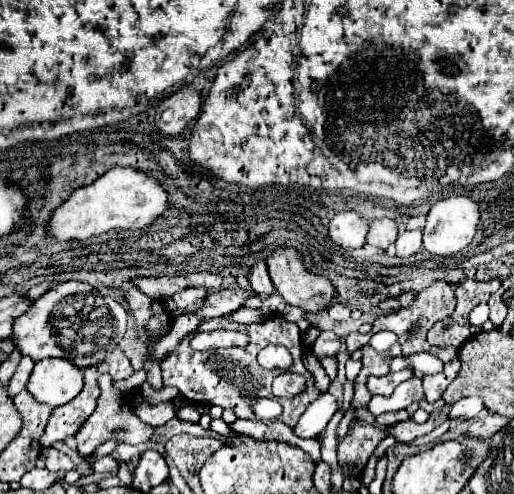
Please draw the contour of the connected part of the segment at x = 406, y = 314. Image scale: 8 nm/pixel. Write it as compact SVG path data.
M436 281L432 283L428 289L420 291L412 303L404 309L398 309L398 311L392 311L392 313L386 313L386 315L380 315L372 327L372 333L376 331L392 331L396 333L400 345L402 345L402 351L404 355L412 355L412 353L418 353L418 351L426 351L426 353L432 353L436 355L440 361L448 363L452 361L452 357L456 357L458 349L456 347L432 347L428 341L426 341L426 333L428 329L436 323L436 321L444 321L452 315L452 309L456 307L456 297L454 297L454 287L446 281Z

